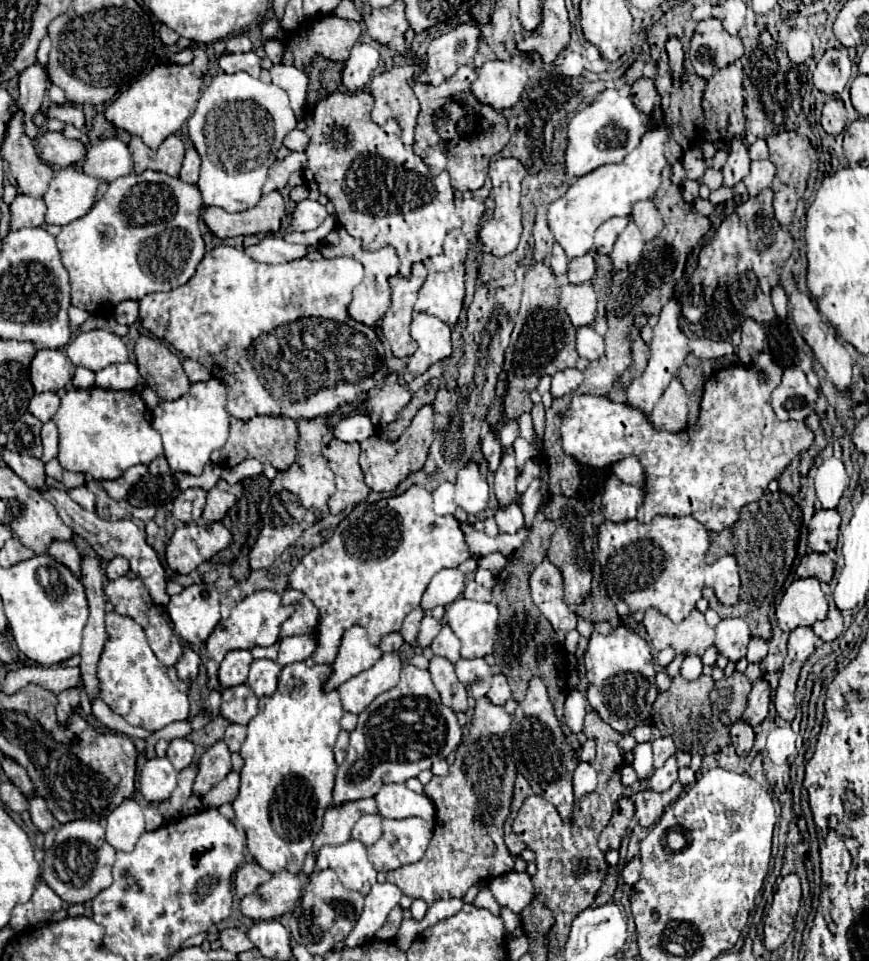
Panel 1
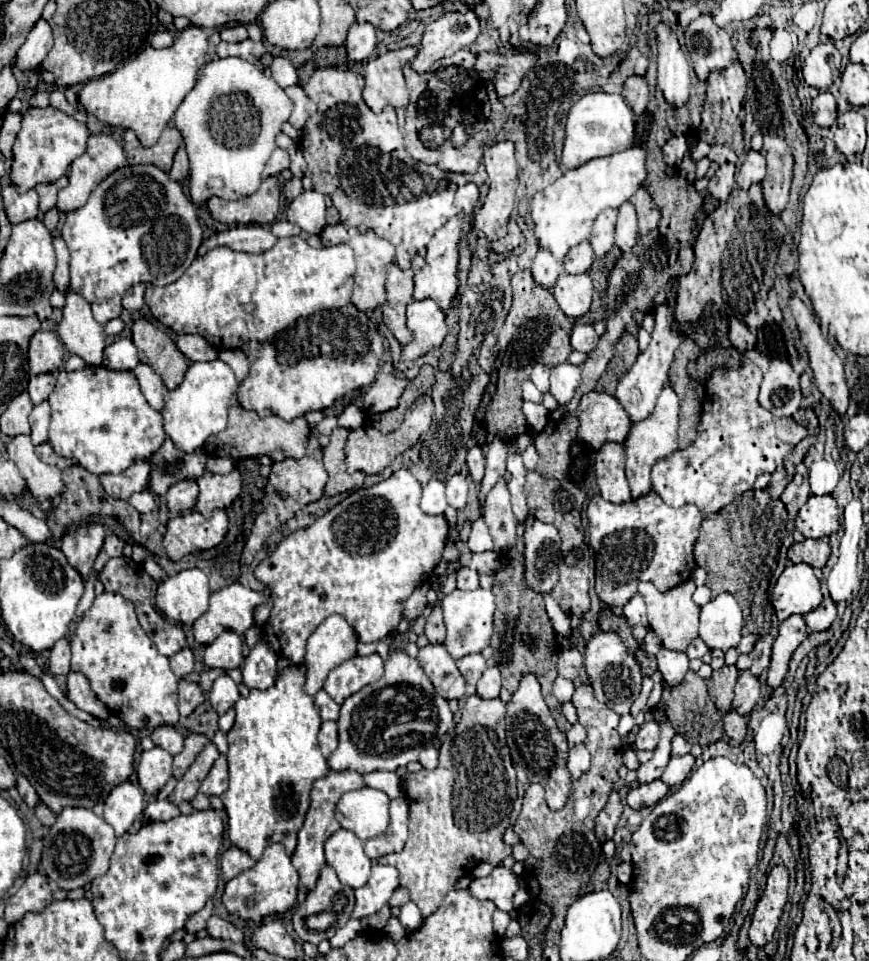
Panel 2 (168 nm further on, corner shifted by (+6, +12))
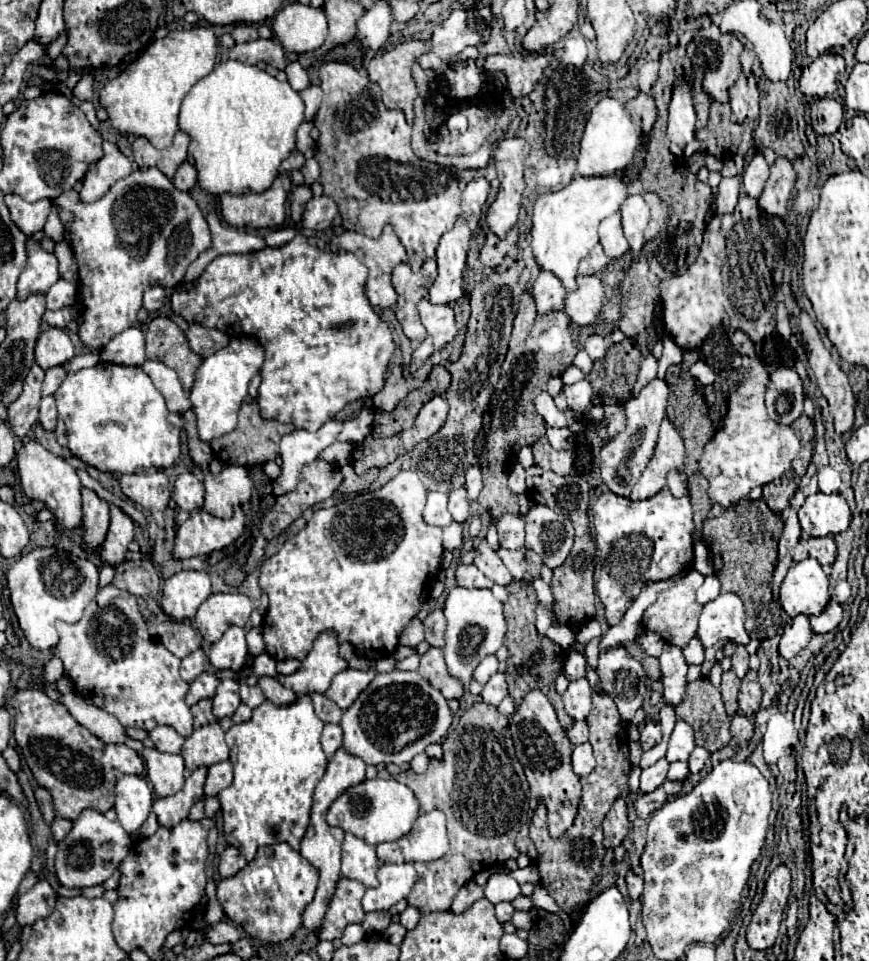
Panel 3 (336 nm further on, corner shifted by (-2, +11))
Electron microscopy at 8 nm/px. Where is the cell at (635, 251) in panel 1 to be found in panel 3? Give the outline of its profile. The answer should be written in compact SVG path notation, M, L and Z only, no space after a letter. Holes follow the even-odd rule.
M631 194L621 208L623 214L623 230L625 230L625 238L629 242L630 251L634 257L639 255L645 244L643 238L643 230L649 222L649 208L643 200L641 194Z

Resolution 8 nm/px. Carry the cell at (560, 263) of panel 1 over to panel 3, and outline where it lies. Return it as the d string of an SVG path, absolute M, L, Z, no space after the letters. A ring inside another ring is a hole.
M541 270L533 284L533 298L537 304L539 312L551 312L551 310L563 310L563 298L565 298L565 288L561 280L549 272Z

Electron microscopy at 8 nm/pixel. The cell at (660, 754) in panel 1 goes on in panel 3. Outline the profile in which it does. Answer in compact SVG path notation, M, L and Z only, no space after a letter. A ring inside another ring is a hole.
M647 722L641 730L641 748L649 750L659 742L661 742L661 724L659 722Z

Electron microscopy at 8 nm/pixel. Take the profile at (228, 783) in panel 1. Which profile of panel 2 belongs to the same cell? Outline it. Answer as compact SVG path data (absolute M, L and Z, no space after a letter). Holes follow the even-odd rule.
M219 755L219 759L213 763L209 775L201 783L201 793L203 795L221 795L227 789L229 783L229 771L227 771L227 759L225 755Z

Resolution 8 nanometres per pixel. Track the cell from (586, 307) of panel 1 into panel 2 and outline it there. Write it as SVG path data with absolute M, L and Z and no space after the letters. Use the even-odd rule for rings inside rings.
M587 273L581 275L561 275L555 283L553 297L561 311L571 317L583 317L591 307L591 293L593 293L593 281Z

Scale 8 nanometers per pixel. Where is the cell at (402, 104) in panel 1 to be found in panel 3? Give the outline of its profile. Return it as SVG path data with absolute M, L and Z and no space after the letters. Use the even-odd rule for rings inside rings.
M413 40L413 42L403 42L399 46L395 46L393 50L381 54L381 56L375 56L369 66L367 66L367 72L369 72L369 78L371 82L377 82L381 86L381 92L383 92L383 104L391 110L391 108L399 108L405 112L405 118L407 122L411 124L413 122L413 102L417 98L417 88L415 88L415 82L413 82L413 76L411 76L411 66L417 62L417 58L421 54L429 52L429 46L427 42L421 42L421 40Z

